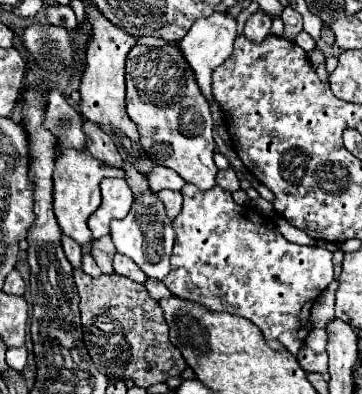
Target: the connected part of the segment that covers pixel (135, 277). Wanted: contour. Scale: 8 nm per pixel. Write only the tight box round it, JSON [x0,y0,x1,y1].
[113,254,147,284]

